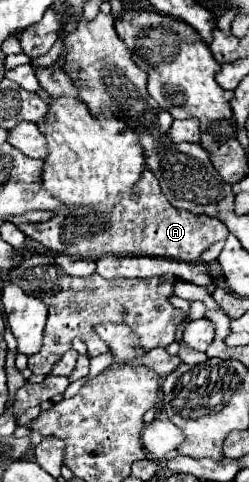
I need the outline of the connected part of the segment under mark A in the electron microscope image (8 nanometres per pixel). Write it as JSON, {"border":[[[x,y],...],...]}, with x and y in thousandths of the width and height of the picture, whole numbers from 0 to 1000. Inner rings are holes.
{"border":[[[606,353],[574,357],[574,369],[502,402],[470,423],[406,423],[406,432],[269,432],[245,427],[229,448],[181,465],[84,465],[76,477],[165,502],[213,523],[253,523],[293,535],[398,535],[422,527],[462,531],[614,531],[735,544],[791,544],[807,527],[912,494],[912,469],[847,448],[711,436],[647,402],[639,378]]]}

